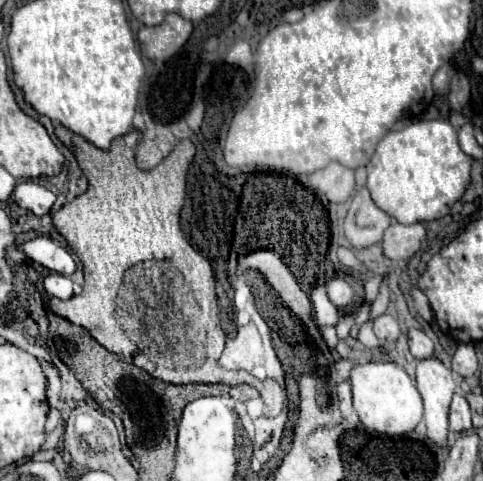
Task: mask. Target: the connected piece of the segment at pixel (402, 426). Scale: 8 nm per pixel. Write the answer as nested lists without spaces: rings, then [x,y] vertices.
[[[374,361],[366,365],[358,365],[350,373],[354,409],[367,431],[373,434],[404,435],[416,429],[422,419],[422,397],[416,389],[416,383],[406,375],[402,367],[390,361]]]

